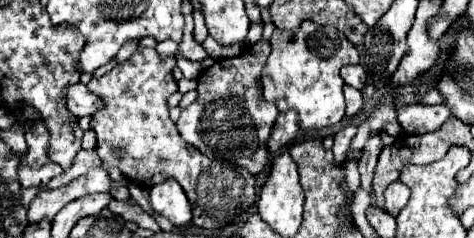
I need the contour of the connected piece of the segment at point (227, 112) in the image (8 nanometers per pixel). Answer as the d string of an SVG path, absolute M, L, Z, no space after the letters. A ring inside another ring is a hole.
M258 40L236 58L218 60L198 78L198 100L182 110L176 128L180 136L208 158L220 158L246 168L256 176L268 164L266 142L272 134L278 108L264 100L260 76L270 54L270 44Z

